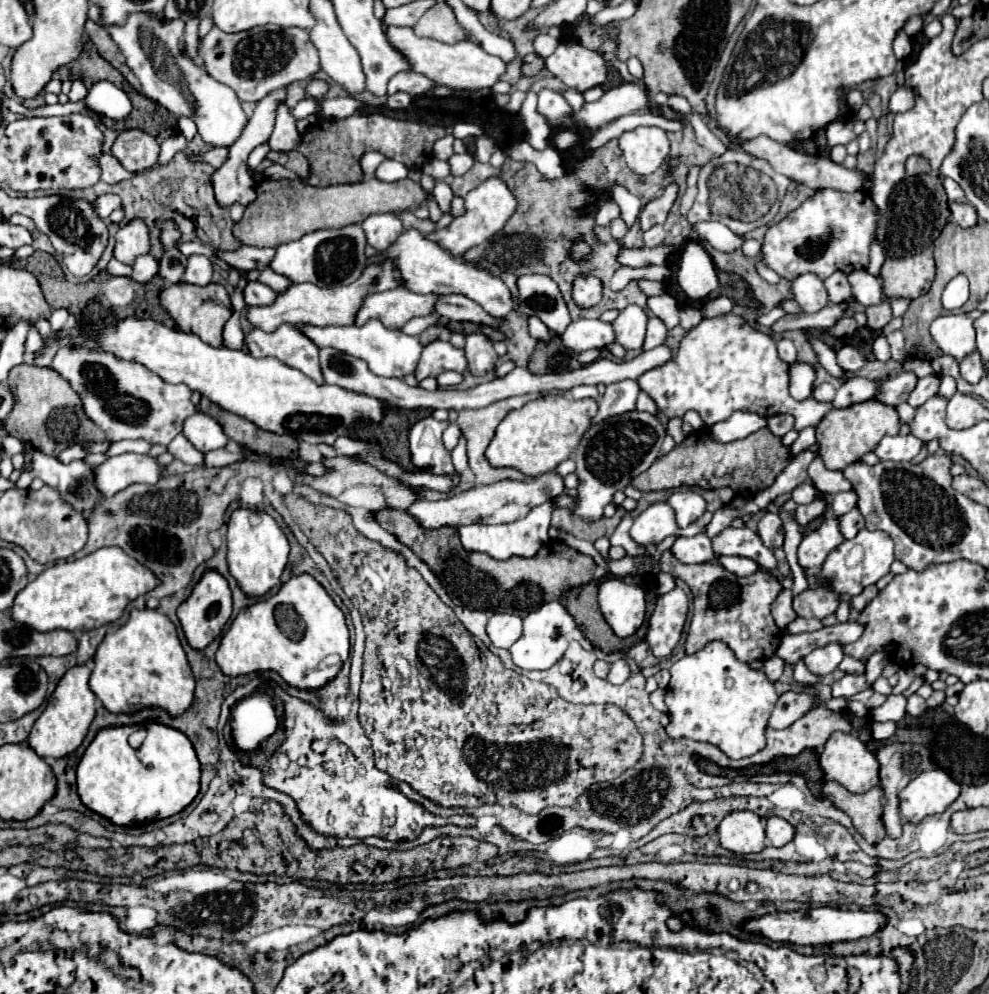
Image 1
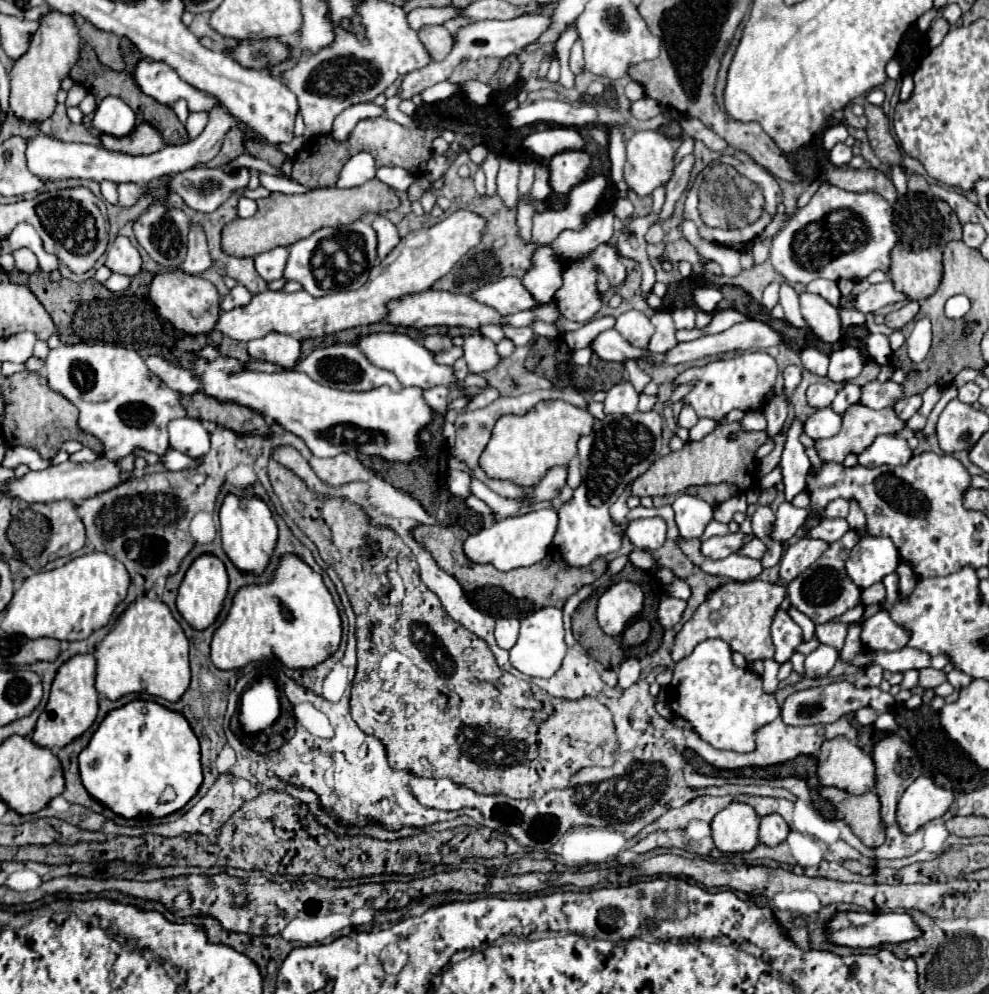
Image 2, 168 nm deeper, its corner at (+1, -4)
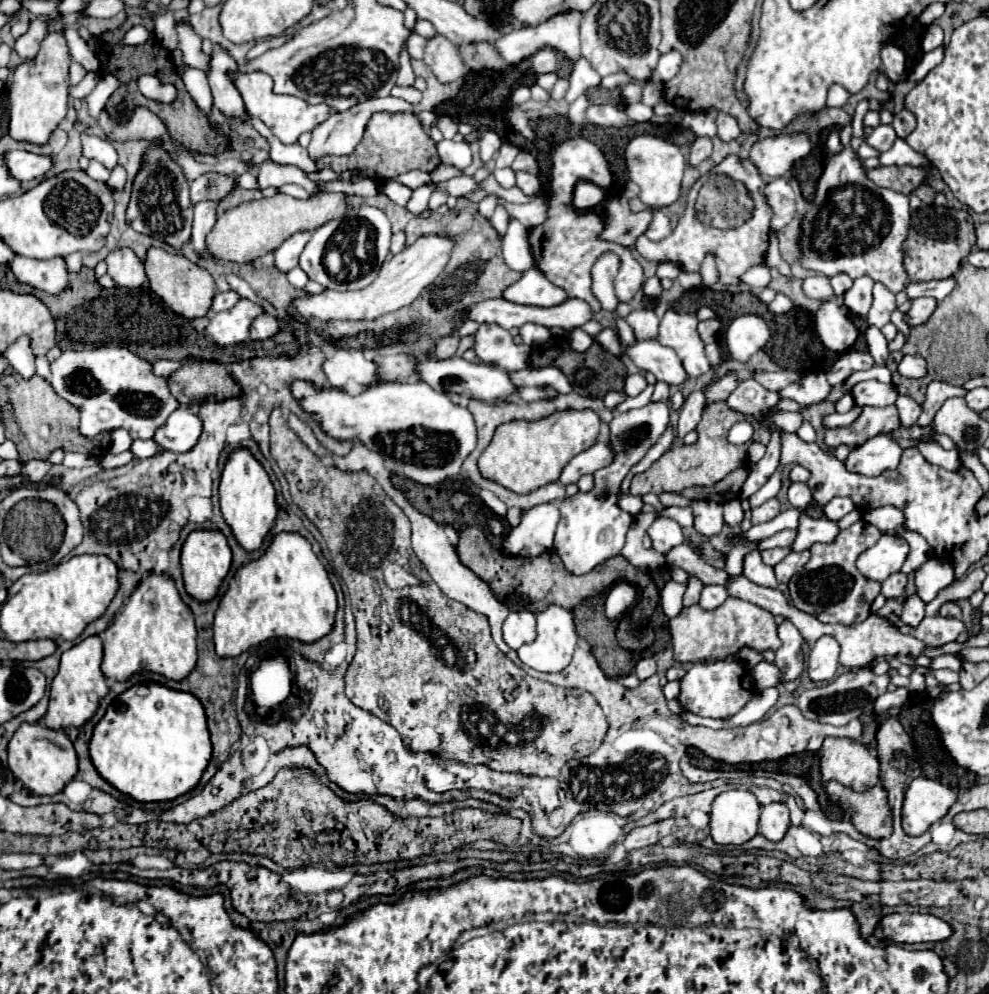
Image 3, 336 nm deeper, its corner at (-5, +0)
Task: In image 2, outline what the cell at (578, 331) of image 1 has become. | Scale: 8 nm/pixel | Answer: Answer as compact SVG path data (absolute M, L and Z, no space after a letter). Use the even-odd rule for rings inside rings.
M607 330L603 334L597 336L597 340L593 342L591 350L607 362L625 362L625 360L645 360L649 364L653 364L653 360L649 358L649 350L647 348L633 348L617 330Z

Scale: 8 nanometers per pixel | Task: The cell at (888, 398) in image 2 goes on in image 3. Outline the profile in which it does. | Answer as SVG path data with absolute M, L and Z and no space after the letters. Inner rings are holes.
M877 380L859 382L851 390L857 406L889 406L897 400L897 390L893 384L881 384Z

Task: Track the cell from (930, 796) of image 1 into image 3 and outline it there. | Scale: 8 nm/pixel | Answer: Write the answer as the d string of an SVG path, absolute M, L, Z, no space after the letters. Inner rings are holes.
M915 778L909 784L907 792L905 792L905 802L903 802L903 830L909 836L921 836L923 832L927 832L927 828L933 822L941 820L947 814L947 810L955 804L955 800L957 800L957 794L949 786L945 786L945 784L937 782L937 780L931 780L931 778Z

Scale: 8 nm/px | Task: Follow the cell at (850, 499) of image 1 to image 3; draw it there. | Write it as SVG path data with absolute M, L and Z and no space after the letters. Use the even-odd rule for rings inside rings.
M833 498L827 506L825 506L825 516L829 520L841 520L845 514L849 514L855 508L851 498Z

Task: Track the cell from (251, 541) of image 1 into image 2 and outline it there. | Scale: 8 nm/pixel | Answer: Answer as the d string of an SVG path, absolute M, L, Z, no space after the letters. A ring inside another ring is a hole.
M227 494L223 498L221 510L219 510L219 520L221 520L223 550L231 558L231 562L241 572L261 574L265 570L265 566L269 564L269 558L271 558L275 542L277 542L277 524L275 524L275 518L273 518L269 506L257 496L239 498L235 494Z

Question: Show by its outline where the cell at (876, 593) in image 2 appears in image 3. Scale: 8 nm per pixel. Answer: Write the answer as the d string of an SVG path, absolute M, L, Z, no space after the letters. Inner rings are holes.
M897 572L897 574L891 574L885 582L881 582L881 594L885 598L895 598L895 596L901 596L903 590L905 590L905 582L907 582L907 576Z

